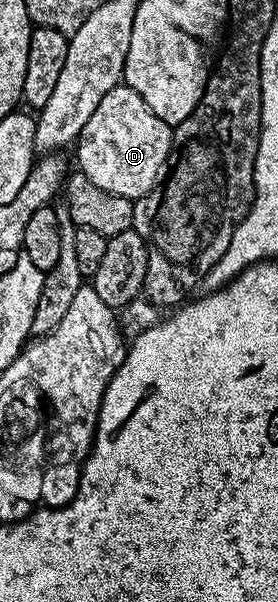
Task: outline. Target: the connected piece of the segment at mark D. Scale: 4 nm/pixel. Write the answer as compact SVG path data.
M118 84L99 100L99 108L95 108L83 128L79 146L85 149L85 158L89 161L79 166L80 173L95 180L99 188L107 188L107 192L136 200L145 197L159 181L173 148L173 131L143 104L139 92Z

